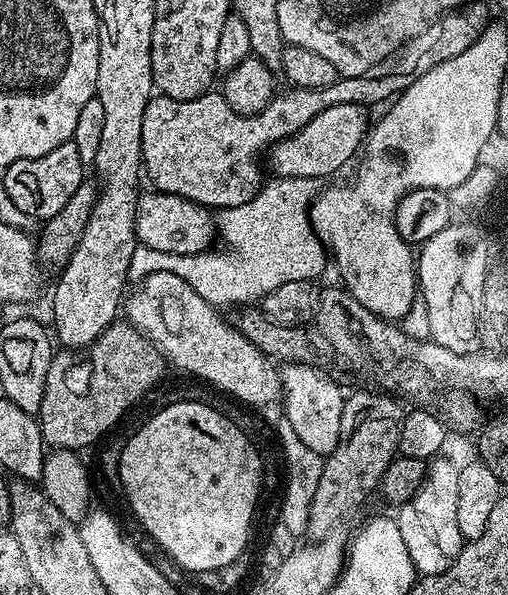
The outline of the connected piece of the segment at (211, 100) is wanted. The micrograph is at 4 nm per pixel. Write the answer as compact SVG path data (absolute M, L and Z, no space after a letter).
M380 74L369 76L354 76L353 78L337 77L334 84L325 90L318 88L281 89L257 114L236 114L230 104L226 104L223 93L209 92L194 100L174 100L163 96L154 96L148 101L146 112L142 116L142 140L140 141L140 157L143 169L152 177L157 191L162 194L177 194L197 202L199 206L213 208L217 211L234 208L238 204L246 204L260 190L260 153L297 134L303 126L310 124L318 112L326 112L334 104L354 104L361 108L376 106L379 102L388 104L412 83L413 75L409 74Z

